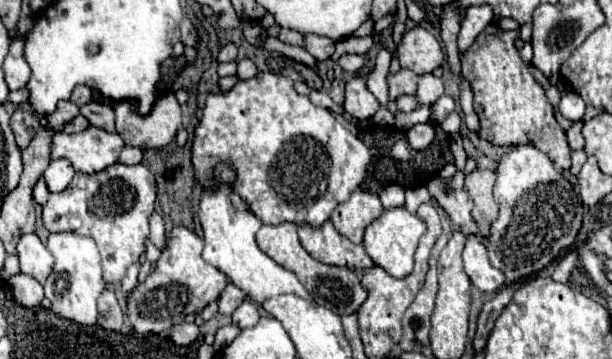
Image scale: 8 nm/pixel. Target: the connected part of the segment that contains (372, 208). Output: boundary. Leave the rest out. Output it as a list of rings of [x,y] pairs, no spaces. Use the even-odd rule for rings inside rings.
[[[357,189],[355,193],[351,193],[349,201],[335,207],[335,211],[331,213],[331,223],[343,237],[351,239],[353,243],[363,243],[365,227],[373,223],[373,219],[377,219],[381,213],[383,207],[379,197]]]

